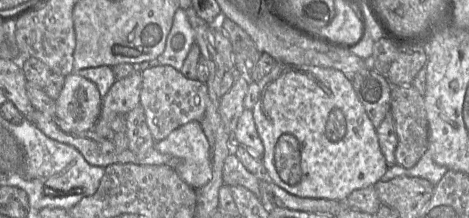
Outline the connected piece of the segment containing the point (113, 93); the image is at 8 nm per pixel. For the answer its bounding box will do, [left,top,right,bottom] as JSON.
[93,69,141,140]

